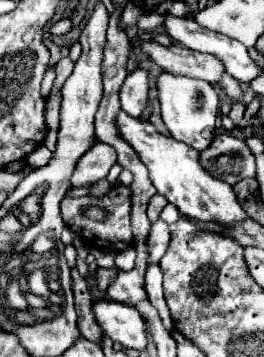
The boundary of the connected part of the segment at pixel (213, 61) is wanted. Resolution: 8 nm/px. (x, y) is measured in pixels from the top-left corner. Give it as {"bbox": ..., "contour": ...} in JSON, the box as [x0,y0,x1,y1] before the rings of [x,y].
{"bbox":[141,40,225,84],"contour":[[[145,40],[141,50],[149,56],[153,56],[153,62],[161,66],[165,72],[175,76],[187,76],[187,78],[199,78],[207,80],[209,84],[217,84],[225,72],[225,66],[219,58],[213,54],[195,52],[189,48],[183,48],[179,44],[173,44],[169,48]]]}

